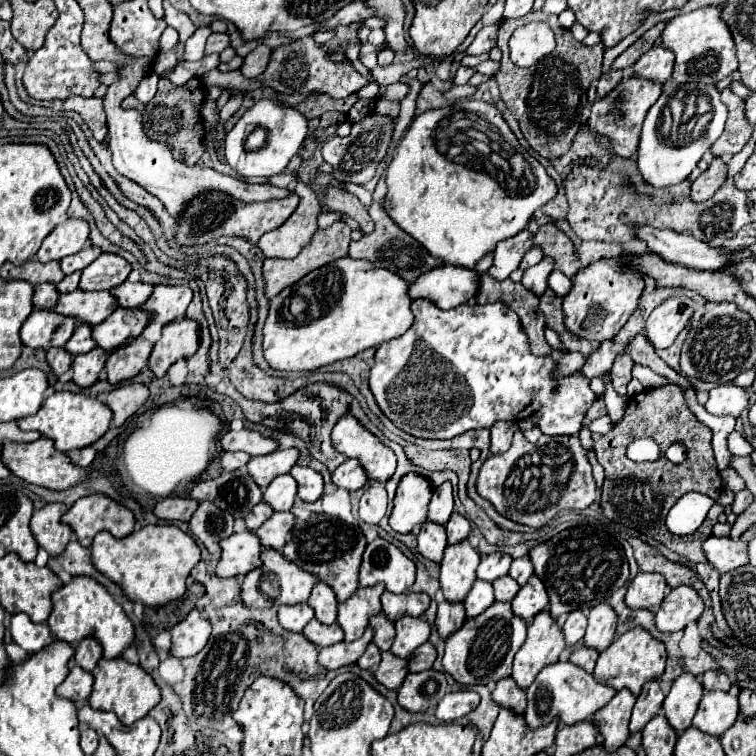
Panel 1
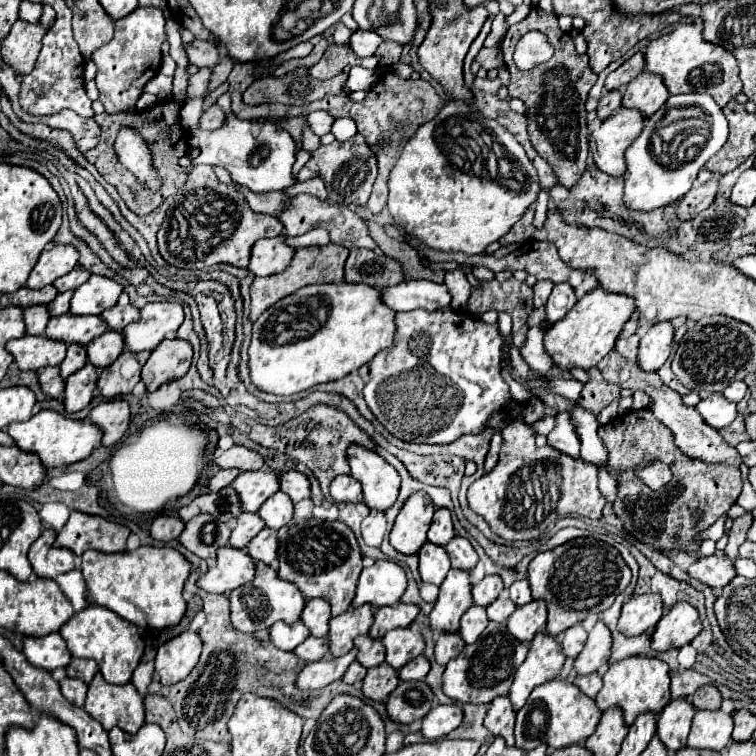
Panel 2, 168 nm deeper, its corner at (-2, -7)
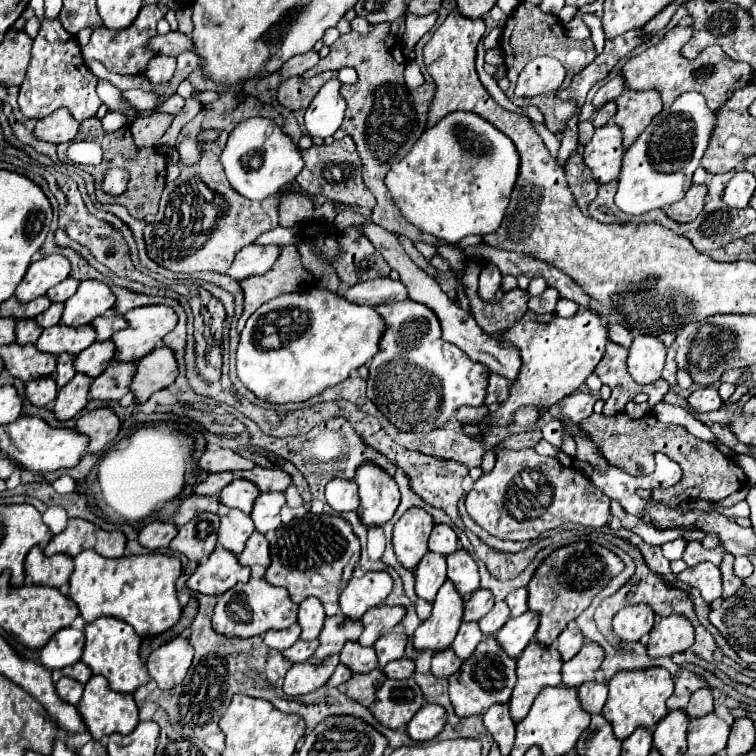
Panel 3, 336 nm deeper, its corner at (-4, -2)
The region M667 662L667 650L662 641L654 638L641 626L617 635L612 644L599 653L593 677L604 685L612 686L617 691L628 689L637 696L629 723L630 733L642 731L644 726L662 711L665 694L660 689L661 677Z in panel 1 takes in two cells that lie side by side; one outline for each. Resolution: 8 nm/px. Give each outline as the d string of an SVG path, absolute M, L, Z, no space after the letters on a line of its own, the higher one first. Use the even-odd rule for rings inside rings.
M641 626L617 635L612 644L599 653L593 677L604 685L612 686L617 691L628 689L638 696L646 681L661 679L667 662L667 650L662 641L654 638Z
M661 679L646 681L637 696L629 723L630 733L642 731L644 726L662 711L665 694L660 689Z

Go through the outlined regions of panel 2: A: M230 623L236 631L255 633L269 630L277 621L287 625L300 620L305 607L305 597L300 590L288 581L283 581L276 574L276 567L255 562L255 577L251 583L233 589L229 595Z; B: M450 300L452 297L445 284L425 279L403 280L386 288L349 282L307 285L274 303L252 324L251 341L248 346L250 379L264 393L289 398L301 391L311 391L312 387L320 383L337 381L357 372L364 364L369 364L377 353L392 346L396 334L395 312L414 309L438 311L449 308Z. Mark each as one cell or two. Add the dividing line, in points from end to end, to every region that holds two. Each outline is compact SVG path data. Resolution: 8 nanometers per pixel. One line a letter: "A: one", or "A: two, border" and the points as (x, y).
A: one
B: two, border (383, 288), (380, 299), (395, 311)

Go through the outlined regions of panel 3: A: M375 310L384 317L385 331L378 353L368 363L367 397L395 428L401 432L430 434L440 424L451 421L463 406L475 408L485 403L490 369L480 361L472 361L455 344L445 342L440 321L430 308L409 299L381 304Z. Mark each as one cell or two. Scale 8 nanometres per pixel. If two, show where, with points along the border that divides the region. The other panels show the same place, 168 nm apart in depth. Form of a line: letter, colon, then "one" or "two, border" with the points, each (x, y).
A: one

